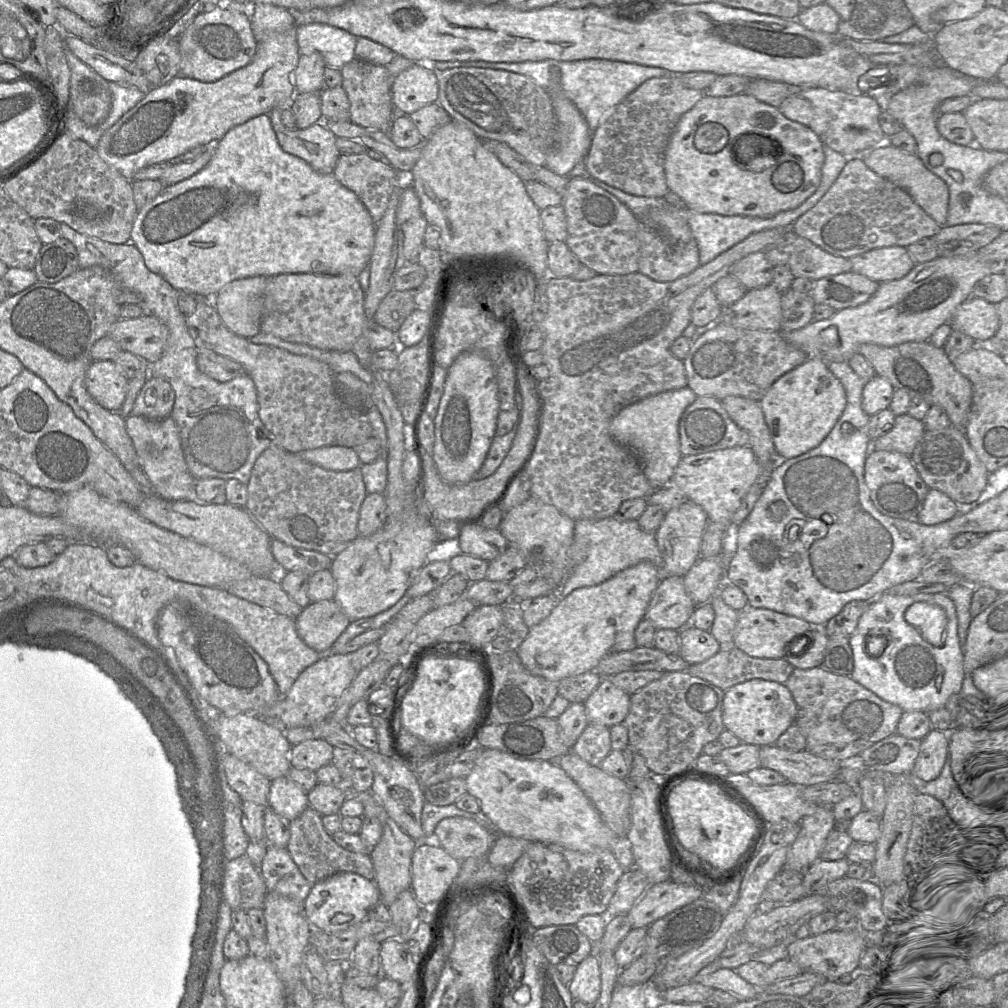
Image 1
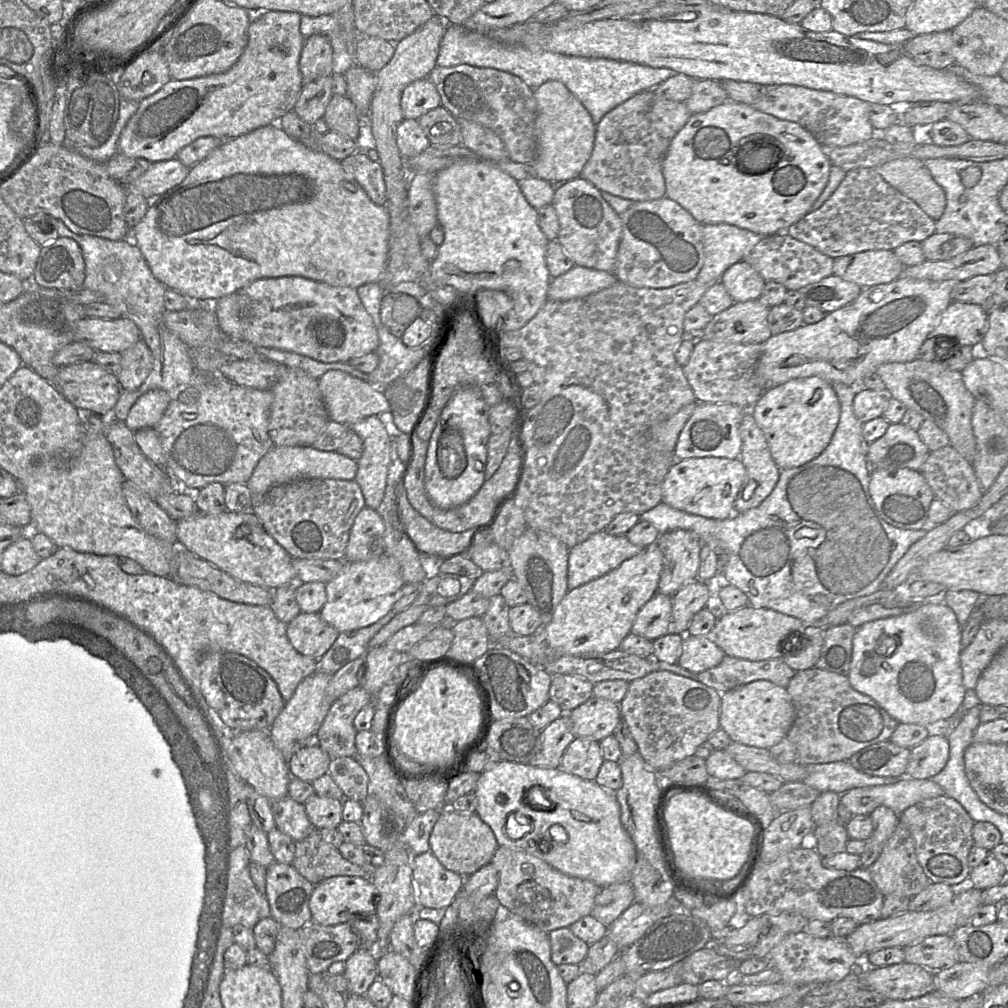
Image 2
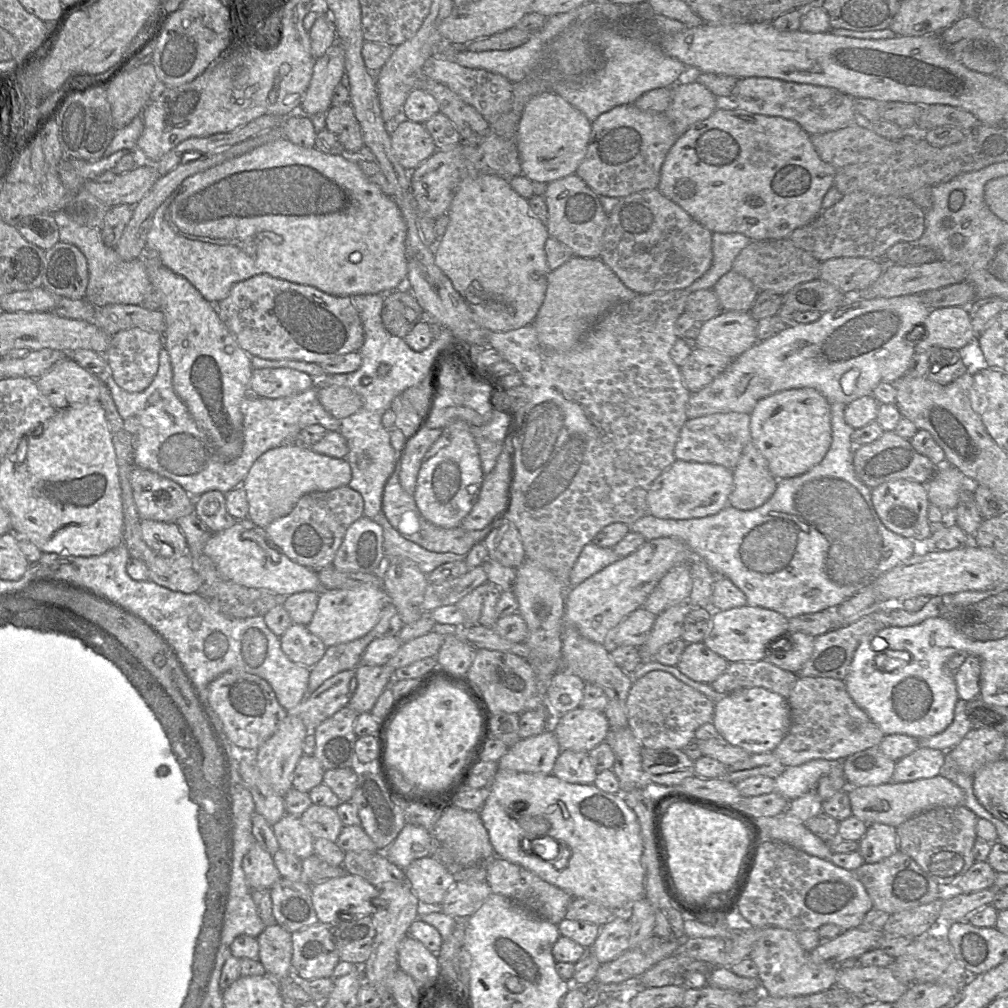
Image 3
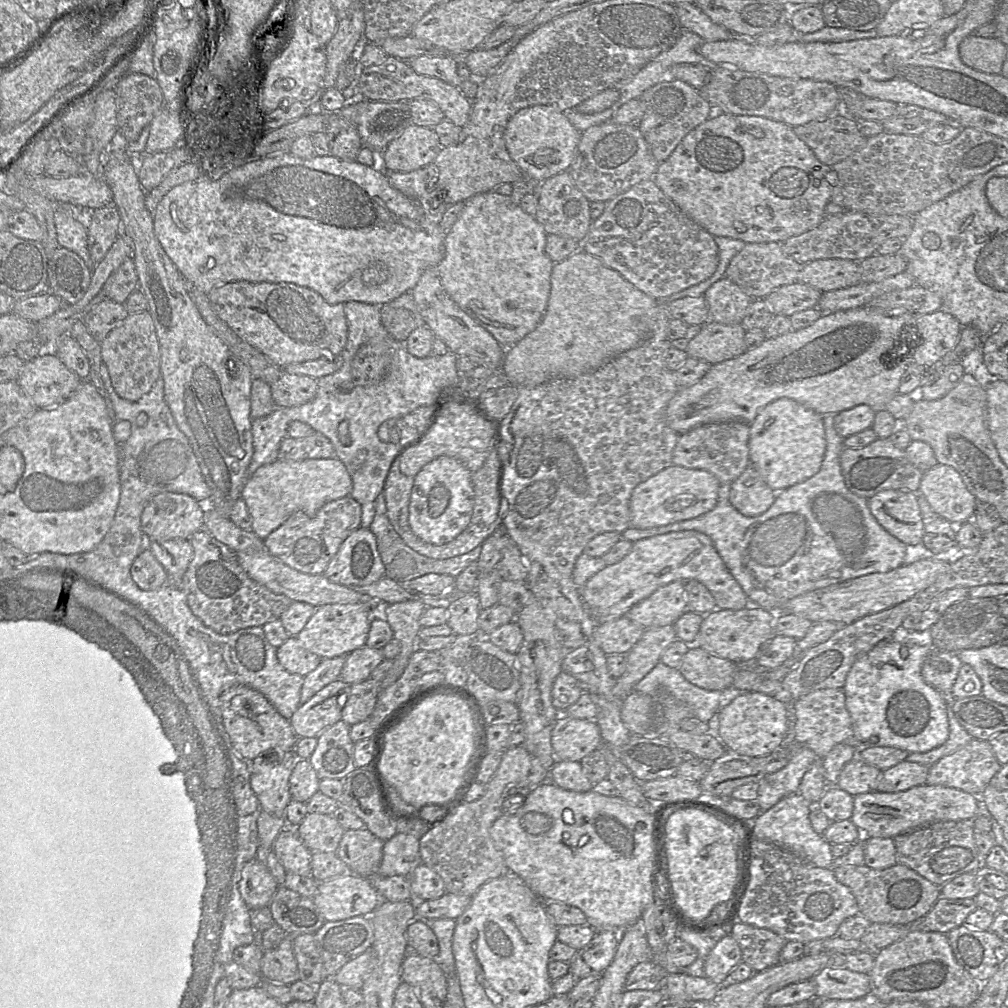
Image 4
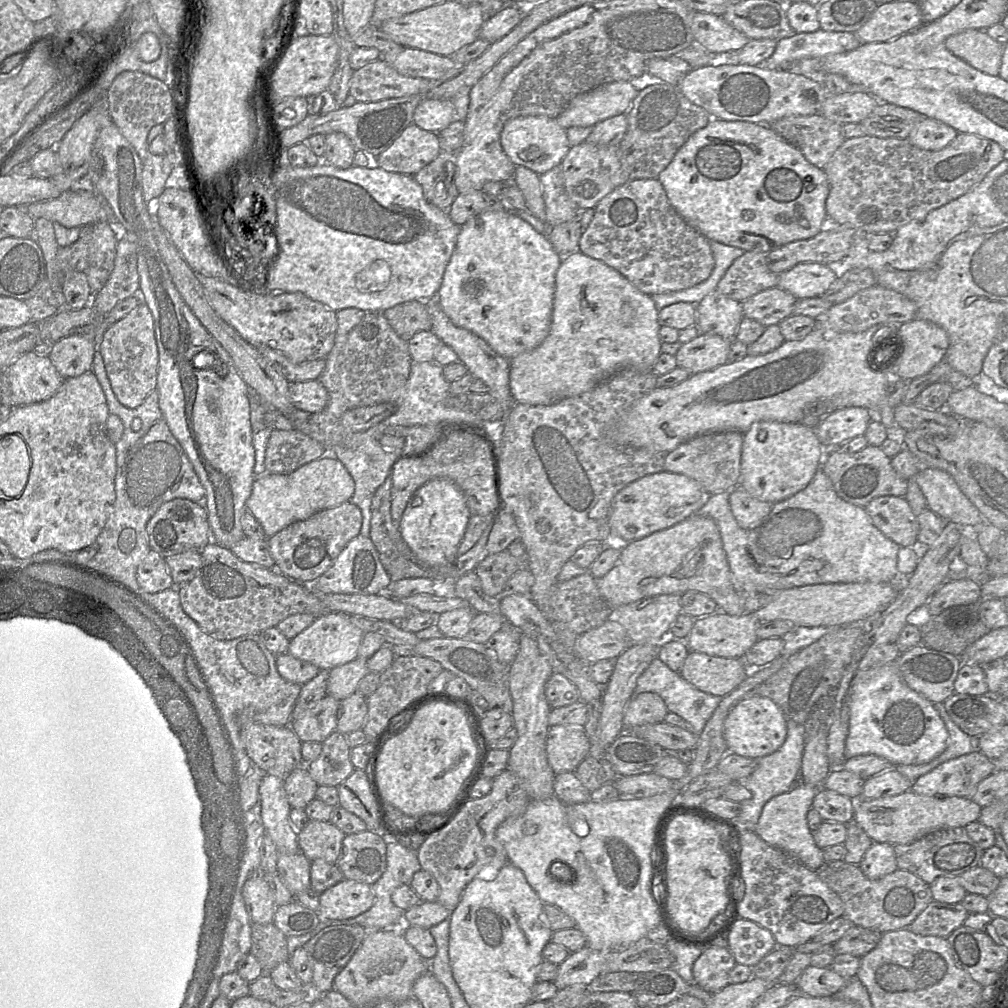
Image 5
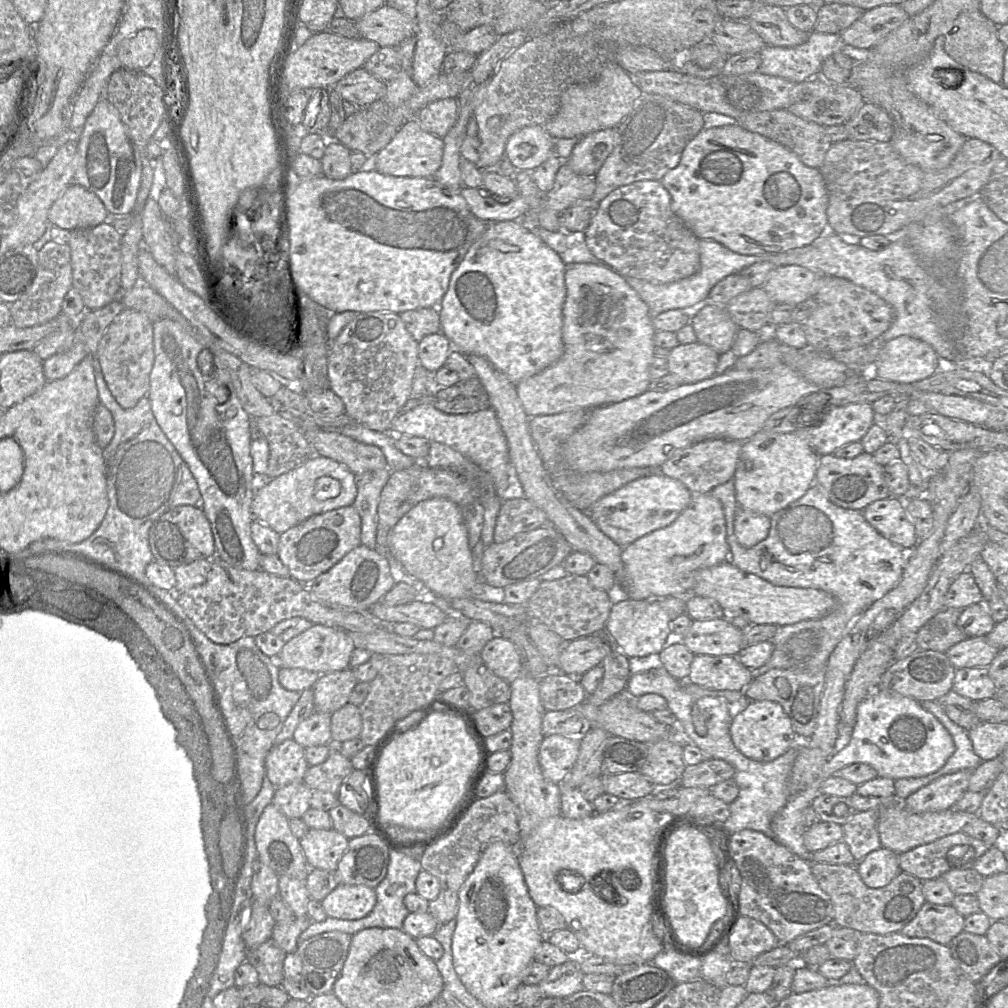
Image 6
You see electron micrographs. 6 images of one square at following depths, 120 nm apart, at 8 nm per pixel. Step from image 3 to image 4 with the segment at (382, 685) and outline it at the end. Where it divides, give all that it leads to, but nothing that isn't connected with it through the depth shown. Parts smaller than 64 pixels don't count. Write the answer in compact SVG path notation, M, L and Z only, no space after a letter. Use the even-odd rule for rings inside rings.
M372 679L352 684L342 701L341 719L350 726L367 720L373 713L379 692L380 683Z

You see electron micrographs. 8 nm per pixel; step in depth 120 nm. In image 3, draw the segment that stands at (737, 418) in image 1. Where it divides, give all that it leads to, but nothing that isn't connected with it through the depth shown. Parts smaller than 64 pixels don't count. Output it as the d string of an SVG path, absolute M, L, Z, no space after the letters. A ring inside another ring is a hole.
M750 441L733 469L733 490L729 505L753 510L766 503L777 489L778 479L771 473L767 460Z

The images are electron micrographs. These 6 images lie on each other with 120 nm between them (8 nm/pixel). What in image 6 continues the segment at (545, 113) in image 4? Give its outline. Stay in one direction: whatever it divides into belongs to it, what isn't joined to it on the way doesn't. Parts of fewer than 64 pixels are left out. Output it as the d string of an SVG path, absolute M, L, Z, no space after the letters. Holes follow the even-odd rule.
M543 125L524 127L512 134L506 143L505 158L517 171L532 172L555 153L555 139Z

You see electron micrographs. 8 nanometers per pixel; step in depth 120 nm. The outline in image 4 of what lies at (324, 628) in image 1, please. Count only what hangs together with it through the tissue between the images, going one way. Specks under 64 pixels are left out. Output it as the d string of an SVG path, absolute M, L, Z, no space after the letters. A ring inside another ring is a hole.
M289 636L277 648L280 664L289 672L306 676L320 664L322 658L303 647L296 636Z

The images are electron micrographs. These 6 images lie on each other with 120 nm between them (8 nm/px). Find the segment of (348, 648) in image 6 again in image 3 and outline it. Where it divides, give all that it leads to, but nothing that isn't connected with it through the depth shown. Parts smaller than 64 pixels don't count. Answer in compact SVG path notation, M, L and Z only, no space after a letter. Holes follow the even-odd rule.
M376 586L323 590L307 628L320 638L326 647L350 642L364 636L374 628L381 611L388 602L389 598L385 590Z

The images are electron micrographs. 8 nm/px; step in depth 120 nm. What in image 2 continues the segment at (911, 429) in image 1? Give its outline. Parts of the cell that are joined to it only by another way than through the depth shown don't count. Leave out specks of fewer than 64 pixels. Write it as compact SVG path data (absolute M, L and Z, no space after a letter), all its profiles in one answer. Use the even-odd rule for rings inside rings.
M890 424L886 432L867 445L871 469L909 468L920 471L930 453L917 431L901 424Z

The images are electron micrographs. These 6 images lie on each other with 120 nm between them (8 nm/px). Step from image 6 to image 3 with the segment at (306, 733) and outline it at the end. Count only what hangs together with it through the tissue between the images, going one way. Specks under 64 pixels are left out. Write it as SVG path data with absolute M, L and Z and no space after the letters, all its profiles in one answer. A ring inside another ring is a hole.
M356 669L342 671L308 694L296 709L309 732L344 706L357 688Z

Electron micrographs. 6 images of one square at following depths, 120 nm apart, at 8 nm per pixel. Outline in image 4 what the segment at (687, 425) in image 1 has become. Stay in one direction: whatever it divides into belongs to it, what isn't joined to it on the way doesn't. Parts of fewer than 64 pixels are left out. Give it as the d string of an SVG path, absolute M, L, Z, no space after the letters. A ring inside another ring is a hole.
M743 421L709 423L680 434L673 451L673 465L706 470L728 487L750 465L749 424Z

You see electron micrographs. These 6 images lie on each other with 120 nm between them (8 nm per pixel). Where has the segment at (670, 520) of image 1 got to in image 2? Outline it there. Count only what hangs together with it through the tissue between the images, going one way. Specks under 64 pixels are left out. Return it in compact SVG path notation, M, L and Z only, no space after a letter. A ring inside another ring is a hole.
M677 529L660 534L656 544L663 553L657 592L673 596L697 579L702 542L695 532Z

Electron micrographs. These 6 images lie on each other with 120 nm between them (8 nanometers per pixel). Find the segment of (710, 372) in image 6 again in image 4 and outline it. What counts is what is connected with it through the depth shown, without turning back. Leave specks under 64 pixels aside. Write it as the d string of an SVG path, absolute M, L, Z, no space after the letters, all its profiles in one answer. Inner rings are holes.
M708 321L701 331L689 341L688 357L704 360L711 365L730 360L747 351L746 331L740 324L721 324Z

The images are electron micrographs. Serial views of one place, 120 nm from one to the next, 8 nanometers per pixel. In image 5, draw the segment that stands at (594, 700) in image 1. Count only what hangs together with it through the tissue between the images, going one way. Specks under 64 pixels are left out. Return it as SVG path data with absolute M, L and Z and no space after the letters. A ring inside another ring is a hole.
M550 726L546 737L546 755L554 774L574 772L589 755L590 742L584 727Z

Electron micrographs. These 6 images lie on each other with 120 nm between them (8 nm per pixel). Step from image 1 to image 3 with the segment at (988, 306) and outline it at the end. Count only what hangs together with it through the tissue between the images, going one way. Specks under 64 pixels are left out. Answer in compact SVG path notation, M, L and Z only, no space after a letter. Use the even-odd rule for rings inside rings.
M967 307L932 309L924 323L917 326L908 339L916 341L915 353L932 351L934 348L959 351L972 340L978 341Z

